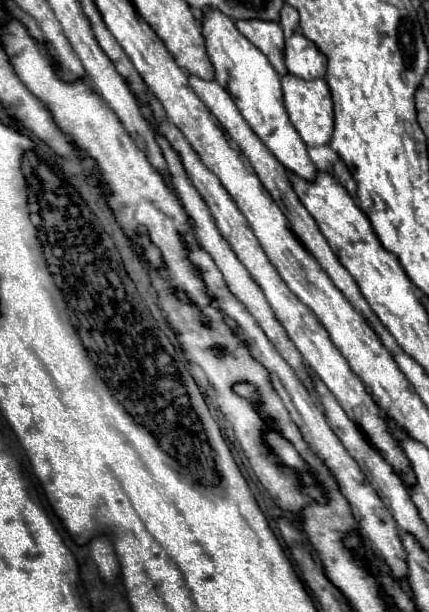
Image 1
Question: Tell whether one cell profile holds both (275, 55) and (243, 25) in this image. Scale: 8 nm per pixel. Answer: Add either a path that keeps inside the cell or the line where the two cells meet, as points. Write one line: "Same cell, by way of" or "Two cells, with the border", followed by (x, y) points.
Same cell, by way of (259, 42)

